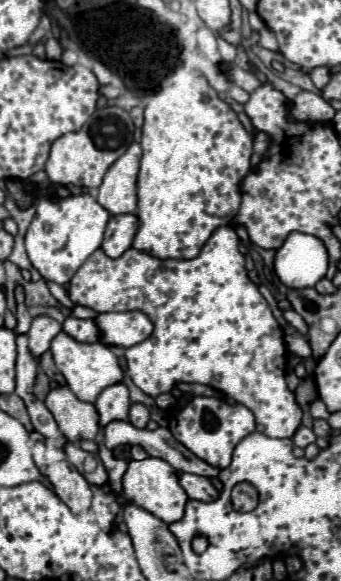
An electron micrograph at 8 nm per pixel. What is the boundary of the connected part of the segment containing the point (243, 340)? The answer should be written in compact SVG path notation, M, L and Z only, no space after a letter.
M220 226L194 260L158 260L134 248L128 248L120 258L112 260L102 250L96 250L70 280L68 296L74 304L88 306L96 312L140 310L152 320L152 336L146 342L126 348L128 376L148 396L156 398L166 394L180 382L206 384L250 408L256 416L258 432L270 438L292 438L296 434L304 412L284 380L284 334L268 302L246 274L234 226Z

